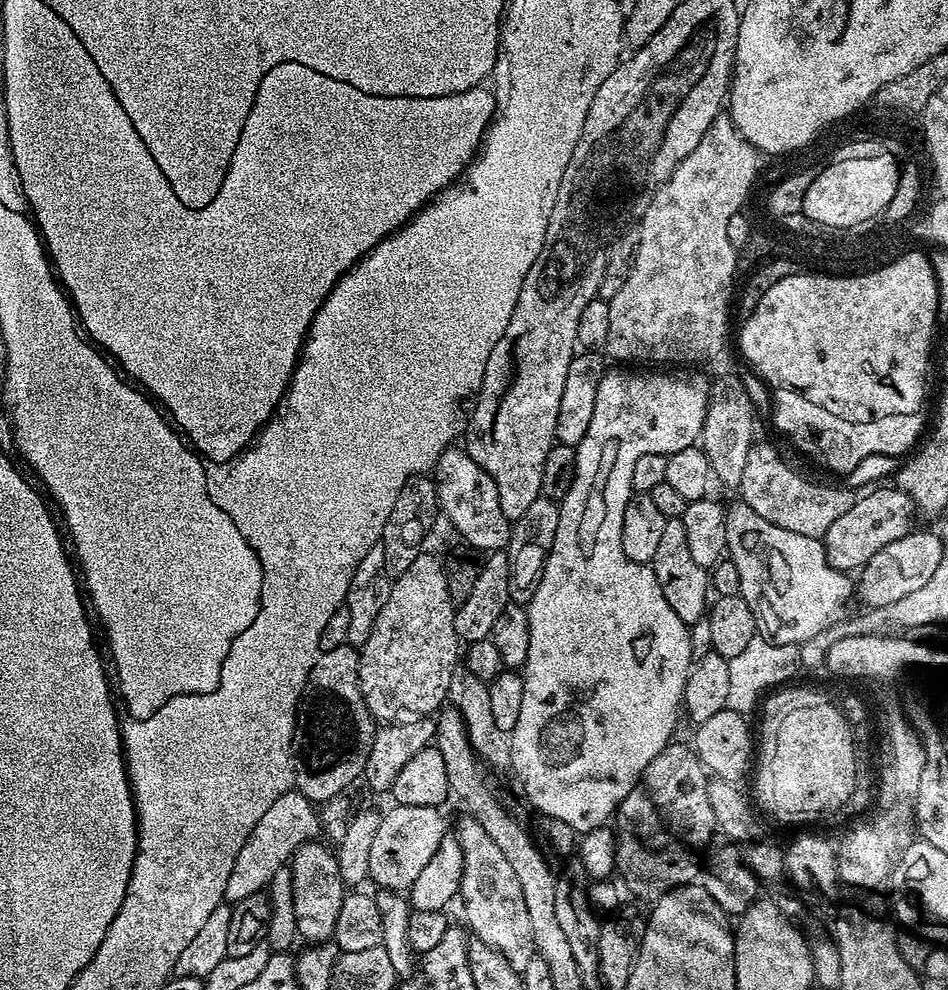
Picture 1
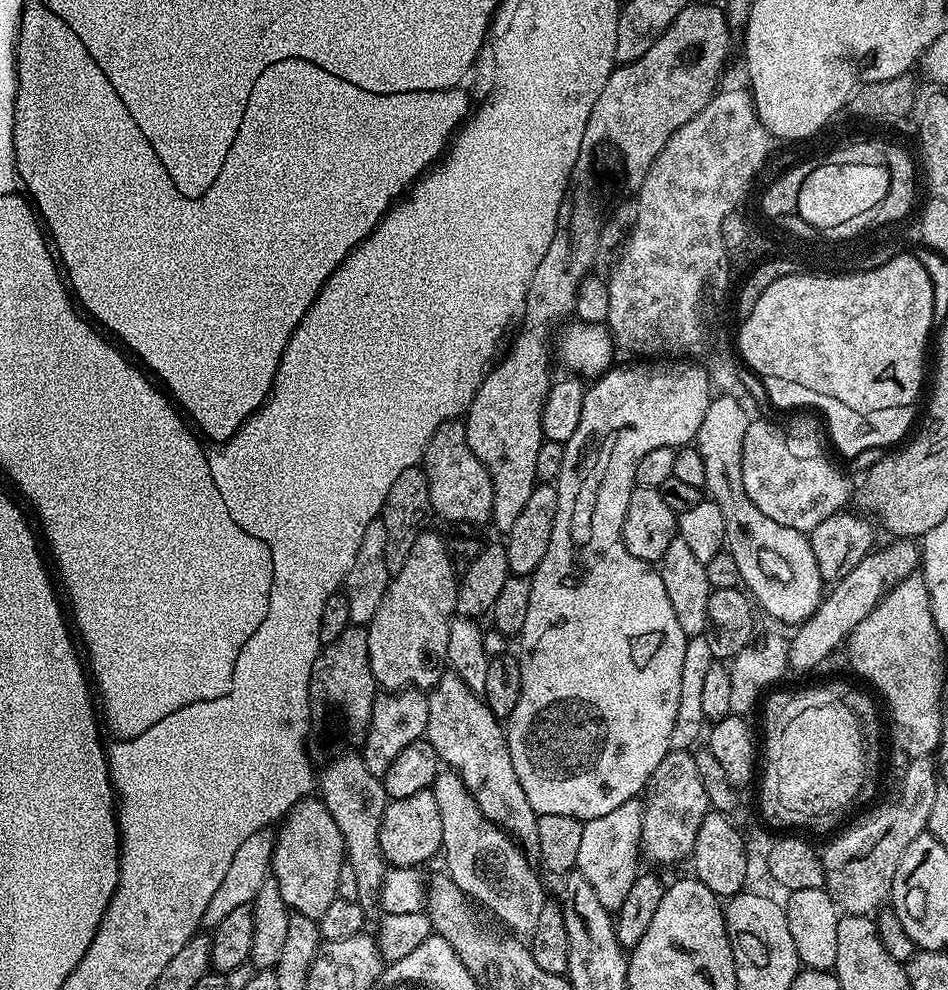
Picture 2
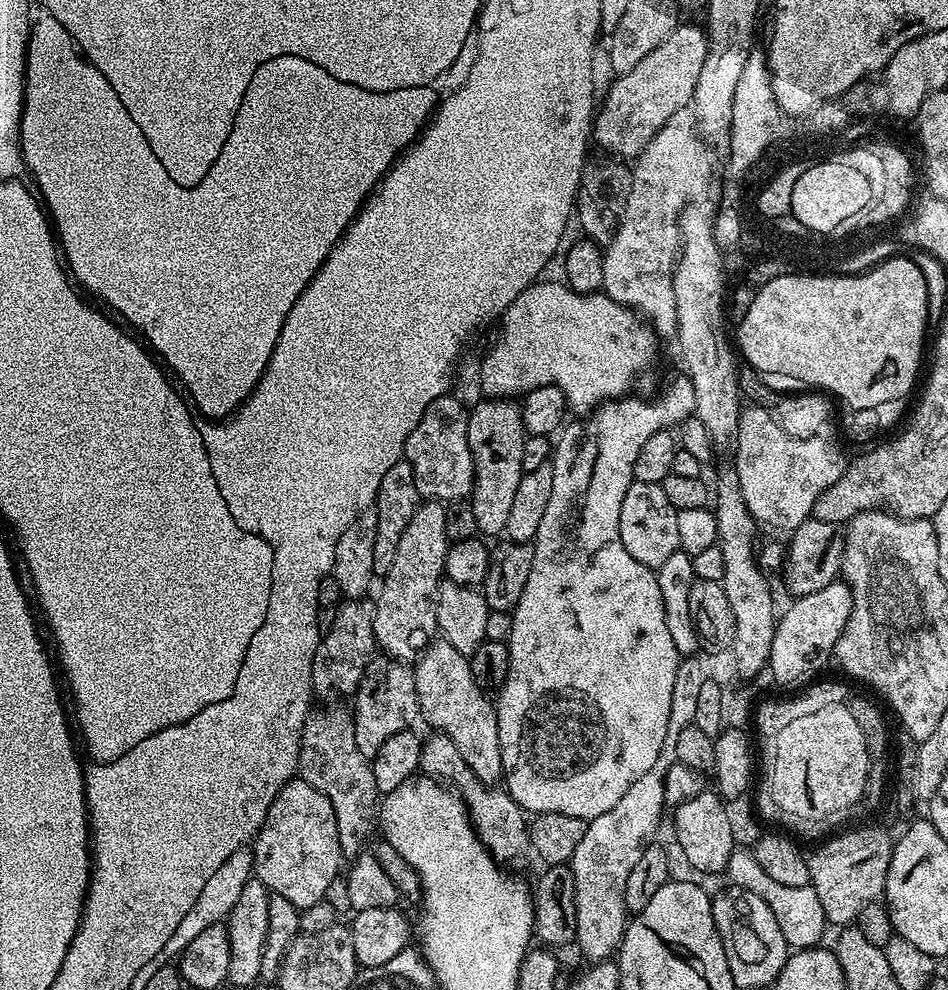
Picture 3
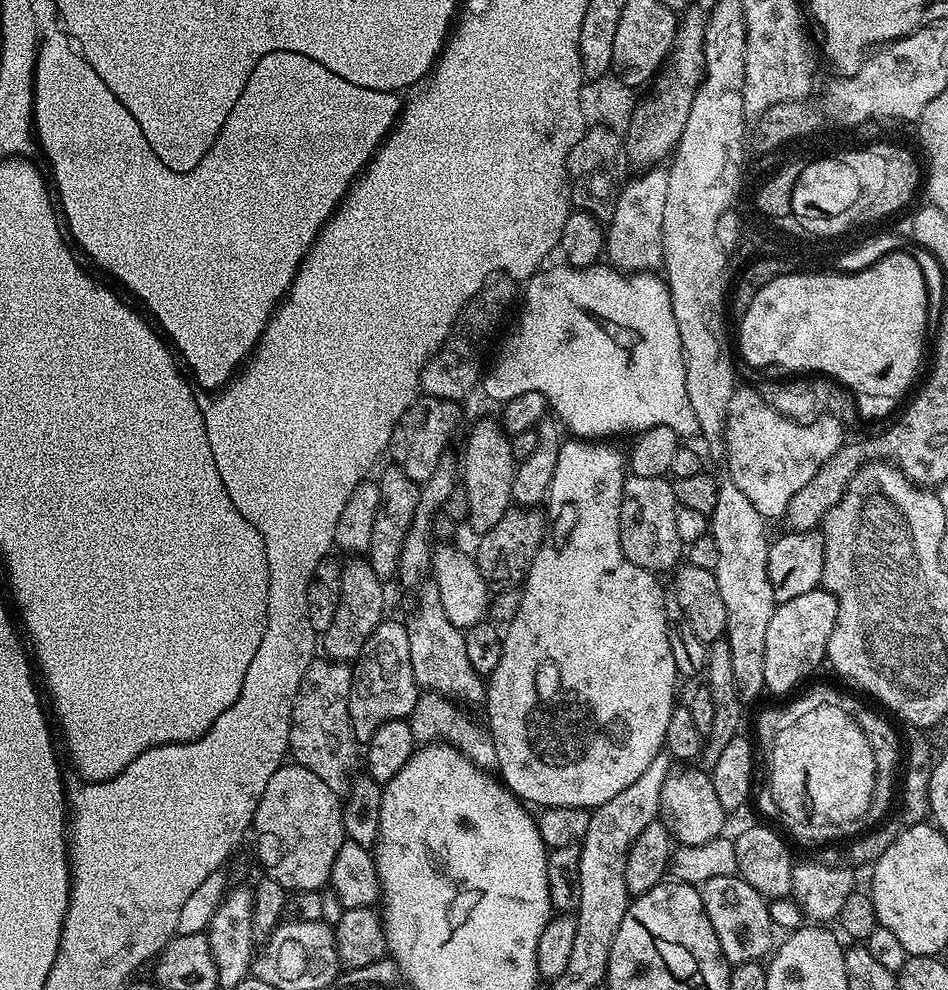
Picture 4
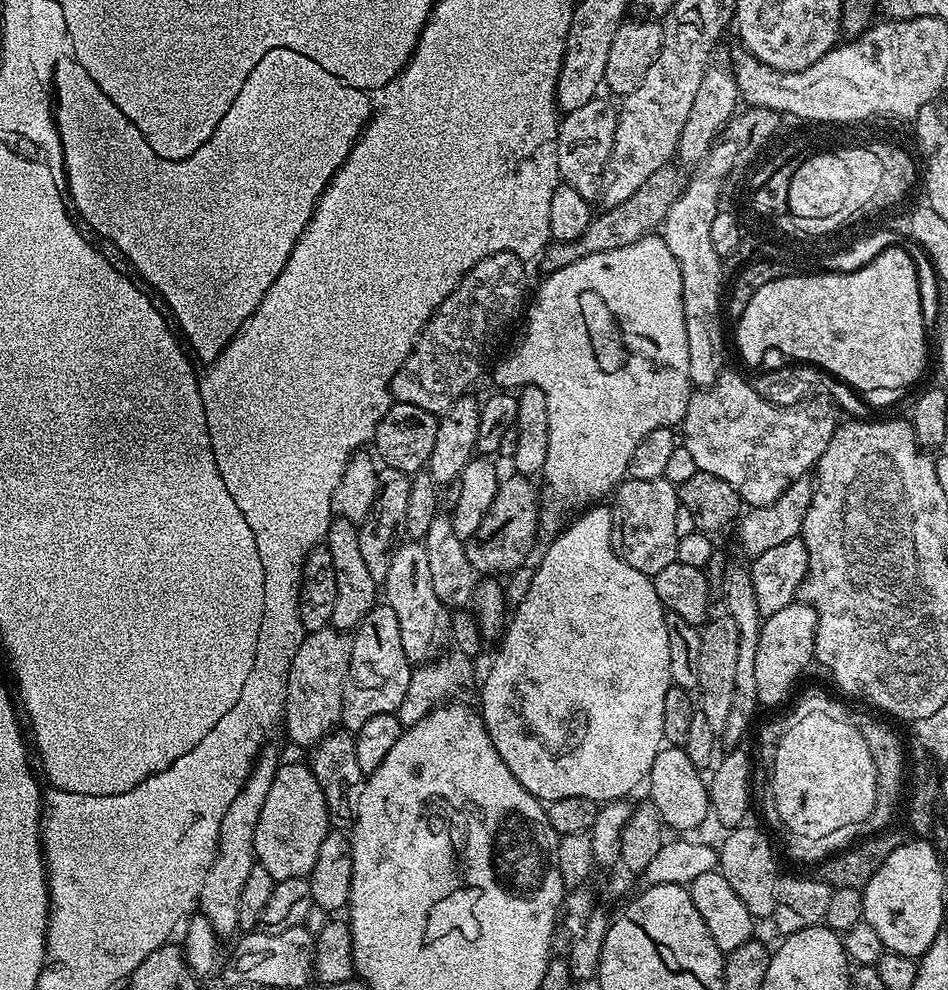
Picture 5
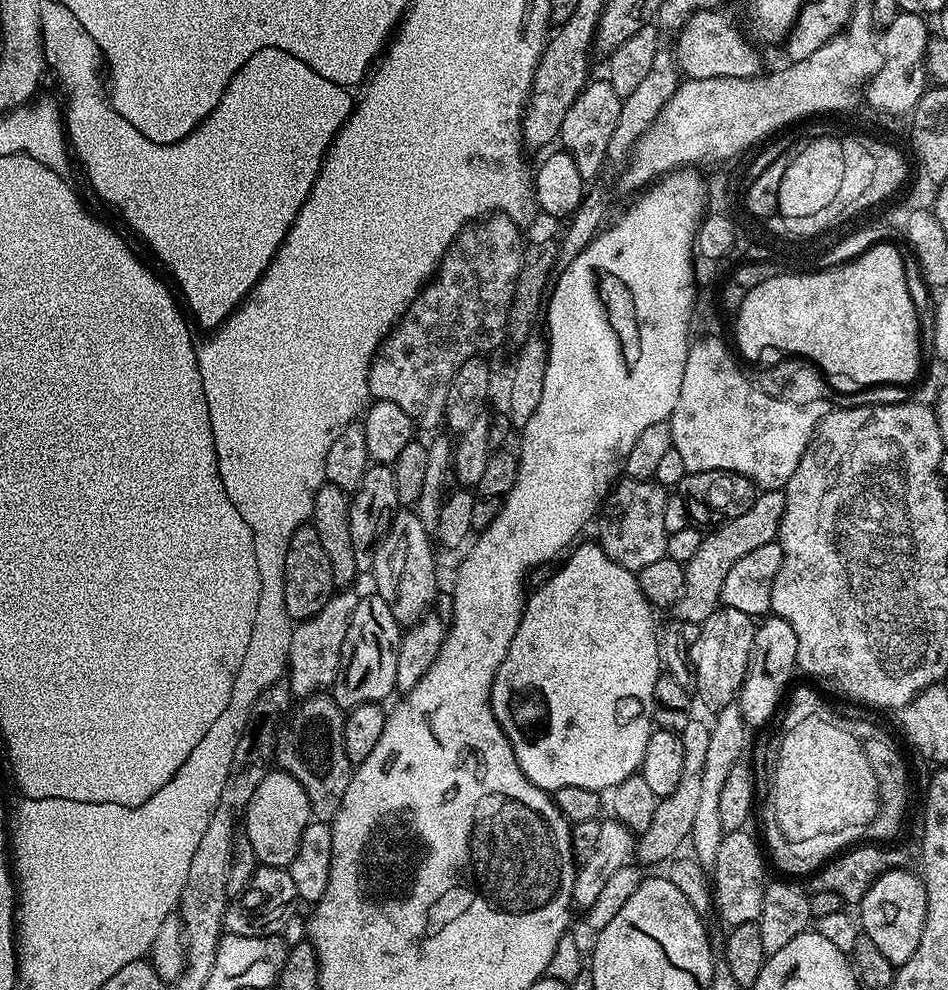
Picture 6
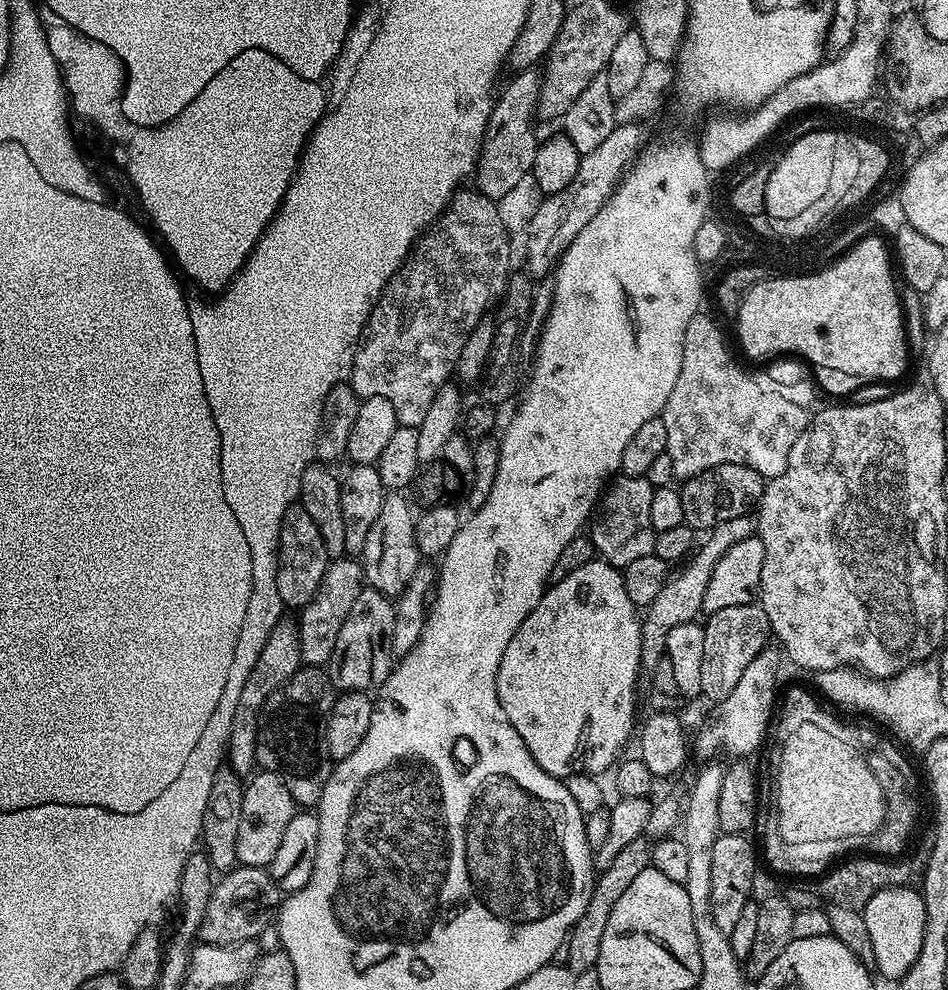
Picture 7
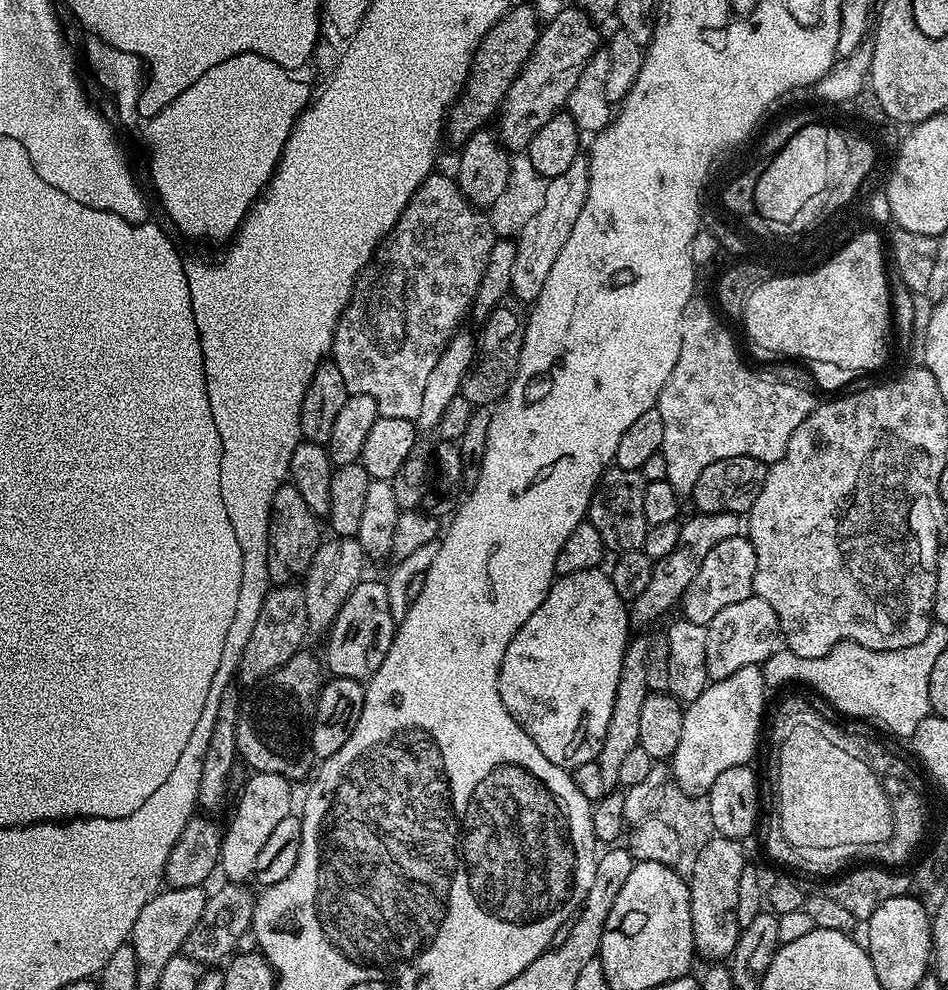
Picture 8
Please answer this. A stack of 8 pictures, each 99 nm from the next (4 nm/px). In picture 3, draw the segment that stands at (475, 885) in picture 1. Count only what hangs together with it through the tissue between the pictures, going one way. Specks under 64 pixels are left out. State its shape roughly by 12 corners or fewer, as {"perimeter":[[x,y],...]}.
{"perimeter":[[432,734],[419,771],[453,776],[485,848],[497,861],[529,855],[519,804],[495,800],[458,746]]}

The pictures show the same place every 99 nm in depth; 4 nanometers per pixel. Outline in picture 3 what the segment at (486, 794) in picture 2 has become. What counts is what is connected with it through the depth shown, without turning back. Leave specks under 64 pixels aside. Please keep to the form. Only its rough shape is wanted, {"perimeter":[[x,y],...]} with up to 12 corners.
{"perimeter":[[436,638],[419,653],[422,720],[481,784],[504,774],[496,709],[469,657]]}

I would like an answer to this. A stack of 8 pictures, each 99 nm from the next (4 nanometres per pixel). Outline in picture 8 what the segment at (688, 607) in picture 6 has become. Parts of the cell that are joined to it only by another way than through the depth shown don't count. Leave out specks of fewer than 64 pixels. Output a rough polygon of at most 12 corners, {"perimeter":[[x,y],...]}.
{"perimeter":[[633,635],[598,757],[608,790],[640,743],[649,637]]}

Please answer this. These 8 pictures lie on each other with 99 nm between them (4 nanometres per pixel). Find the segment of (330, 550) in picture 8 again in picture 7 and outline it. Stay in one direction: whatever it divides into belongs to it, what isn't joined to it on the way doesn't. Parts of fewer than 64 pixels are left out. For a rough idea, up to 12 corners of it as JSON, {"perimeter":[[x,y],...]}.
{"perimeter":[[331,561],[299,609],[300,658],[327,665],[354,600],[361,561]]}

